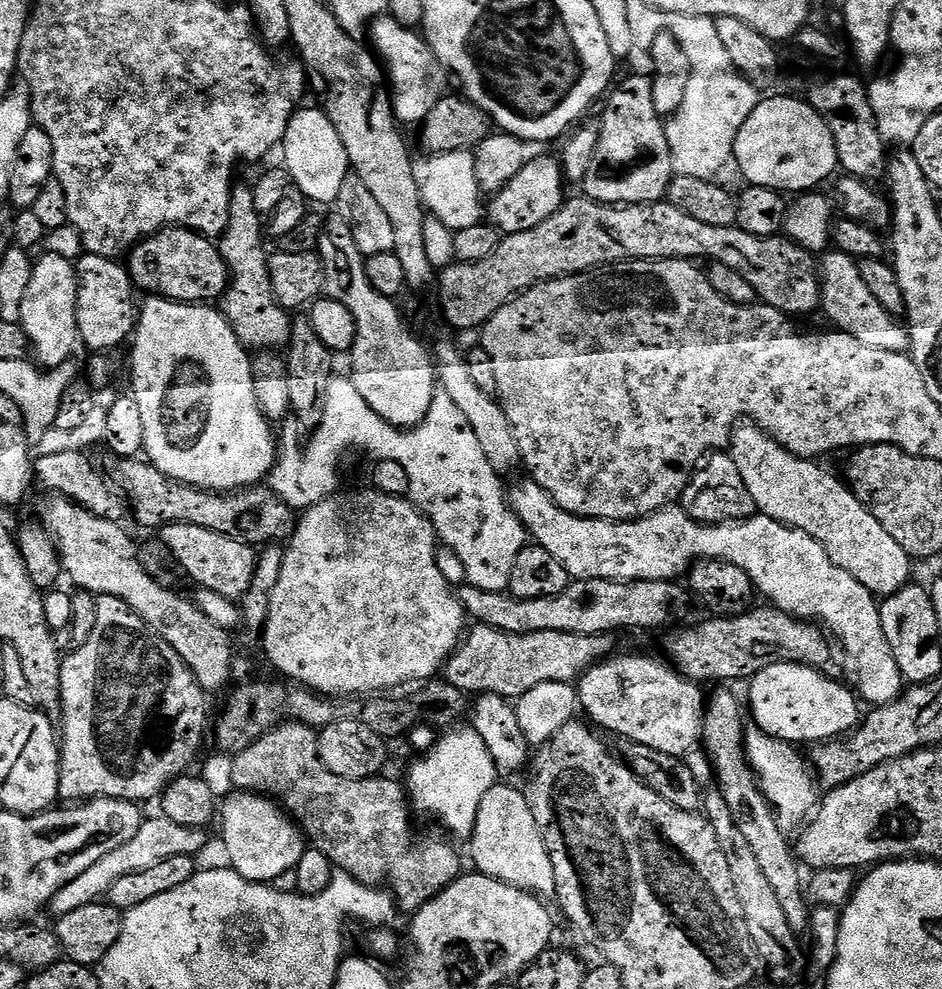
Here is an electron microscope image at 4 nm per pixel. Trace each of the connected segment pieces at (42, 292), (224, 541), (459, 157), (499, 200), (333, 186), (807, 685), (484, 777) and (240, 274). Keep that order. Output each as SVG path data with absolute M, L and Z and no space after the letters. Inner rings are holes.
M47 251L43 257L35 261L32 268L30 290L27 291L26 299L22 302L22 318L20 323L28 335L31 355L37 365L51 370L65 364L66 361L73 359L72 351L78 348L80 335L77 326L77 272L75 263L60 254Z
M165 524L158 535L168 547L176 564L201 589L222 594L227 600L236 602L250 590L250 584L256 570L257 549L241 540L218 534L214 530L202 530L202 526L189 524Z
M438 152L423 157L425 160L415 161L414 178L420 187L420 197L425 209L433 217L445 224L452 233L461 232L470 226L481 223L482 193L478 186L478 178L474 174L474 158L472 152Z
M533 155L502 190L491 193L489 200L492 201L486 204L487 223L493 224L504 236L522 234L522 230L534 230L534 226L546 222L546 218L563 206L566 199L564 187L566 181L561 161L557 157L555 160L552 156Z
M301 107L288 123L288 132L282 145L283 163L292 175L292 183L300 189L300 193L308 197L313 205L335 205L338 190L342 190L342 182L350 174L350 165L346 146L342 146L342 138L338 138L338 130L334 130L334 122L319 107Z
M807 664L766 666L766 670L752 677L747 685L746 704L750 709L751 723L767 736L793 746L811 746L851 732L862 716L862 712L856 709L857 697L851 687L843 688L838 681L824 674L821 669L810 668Z
M460 726L445 731L432 749L416 758L408 772L406 791L411 807L417 813L429 812L440 819L442 827L449 828L456 836L468 838L474 830L478 806L482 798L486 798L486 790L490 790L497 782L494 758L490 758L486 742L482 742L480 735L470 726Z
M237 183L232 189L226 230L218 238L218 247L228 267L228 289L219 301L228 325L241 344L248 350L284 350L288 347L293 317L289 309L276 301L274 286L270 284L269 249L264 249L265 221L254 210L254 194L246 183Z

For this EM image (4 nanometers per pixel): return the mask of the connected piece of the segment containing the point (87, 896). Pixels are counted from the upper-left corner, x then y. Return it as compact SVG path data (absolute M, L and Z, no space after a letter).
M155 814L149 818L141 819L138 834L130 838L130 842L122 842L115 850L110 850L110 854L105 854L103 858L98 858L94 866L90 866L74 882L66 882L58 894L54 894L50 905L50 912L53 917L59 918L62 914L70 914L70 910L78 910L81 906L103 901L108 892L118 882L118 878L126 878L126 874L136 874L138 870L148 870L150 866L158 866L158 862L166 862L166 858L175 856L195 857L196 852L204 848L205 829L191 828L190 826L179 825L172 822L163 814Z

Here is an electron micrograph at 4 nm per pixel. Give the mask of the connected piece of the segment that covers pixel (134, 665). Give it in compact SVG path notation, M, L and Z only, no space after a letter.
M102 596L96 601L98 610L98 622L94 626L94 634L85 644L79 645L76 651L64 656L64 665L60 675L60 698L62 709L64 708L64 732L62 728L62 743L60 744L60 795L59 799L64 802L83 802L85 800L99 800L105 796L111 800L130 800L133 802L155 801L168 787L171 780L185 775L192 764L192 759L200 752L200 743L204 740L204 727L209 727L208 700L204 687L196 680L195 673L170 646L148 625L144 619L126 602L122 602L113 596Z

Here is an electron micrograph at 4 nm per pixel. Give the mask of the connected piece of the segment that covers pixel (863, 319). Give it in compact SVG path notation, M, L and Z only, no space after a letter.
M835 250L829 251L824 258L825 260L822 260L820 303L822 312L825 312L836 323L833 325L839 331L858 338L858 342L866 346L874 346L878 350L890 350L891 352L908 352L910 339L907 327L901 321L899 324L896 321L899 319L893 313L885 310L882 302L874 298L874 294L870 294L866 282L862 282L859 263L852 257Z

